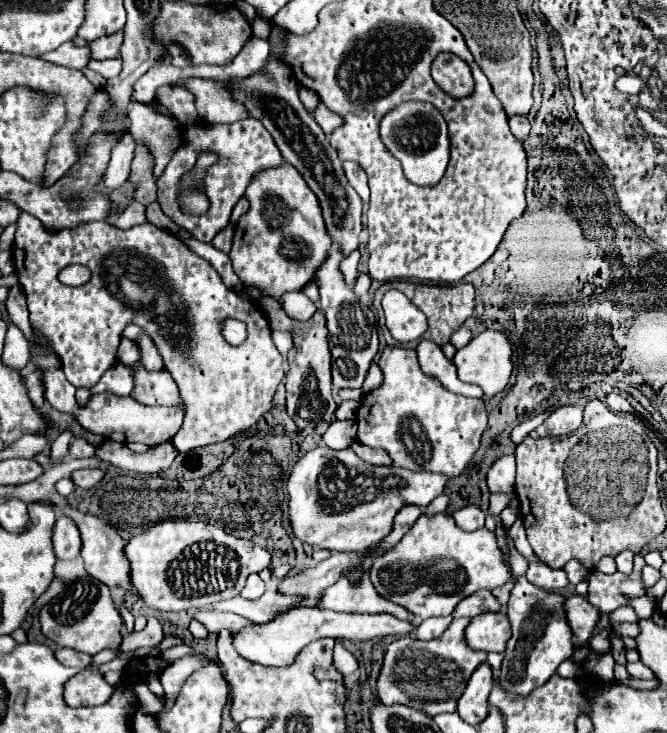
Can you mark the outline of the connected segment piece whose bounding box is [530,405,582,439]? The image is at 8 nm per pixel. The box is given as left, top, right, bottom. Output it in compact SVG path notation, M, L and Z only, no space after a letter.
M574 405L574 407L558 407L556 411L552 411L552 415L540 425L536 427L530 437L540 439L540 437L556 437L556 435L566 435L576 431L582 425L582 407Z

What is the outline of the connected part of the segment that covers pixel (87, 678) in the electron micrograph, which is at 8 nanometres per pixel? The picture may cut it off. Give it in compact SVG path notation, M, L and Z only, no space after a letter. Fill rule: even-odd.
M108 649L94 655L92 663L64 685L64 701L70 707L96 707L106 703L114 693L114 687L104 681L102 673L98 671L98 665L112 661L116 655L116 651Z

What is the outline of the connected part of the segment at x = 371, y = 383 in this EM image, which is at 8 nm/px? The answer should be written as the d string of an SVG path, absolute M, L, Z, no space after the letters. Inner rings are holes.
M372 363L370 369L368 369L368 375L366 375L366 379L364 379L362 389L364 389L364 393L368 393L368 391L376 389L380 383L382 383L382 371L380 371L380 367L378 367L376 363Z

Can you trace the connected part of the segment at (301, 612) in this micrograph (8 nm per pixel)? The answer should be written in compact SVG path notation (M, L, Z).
M292 609L286 615L256 627L246 627L234 635L234 647L246 659L252 659L262 665L290 665L296 653L308 645L310 641L332 637L332 639L350 639L350 641L364 641L374 637L388 637L388 635L408 635L416 625L408 621L394 619L388 613L380 615L360 615L360 613L334 613L334 611L320 611L320 609Z

